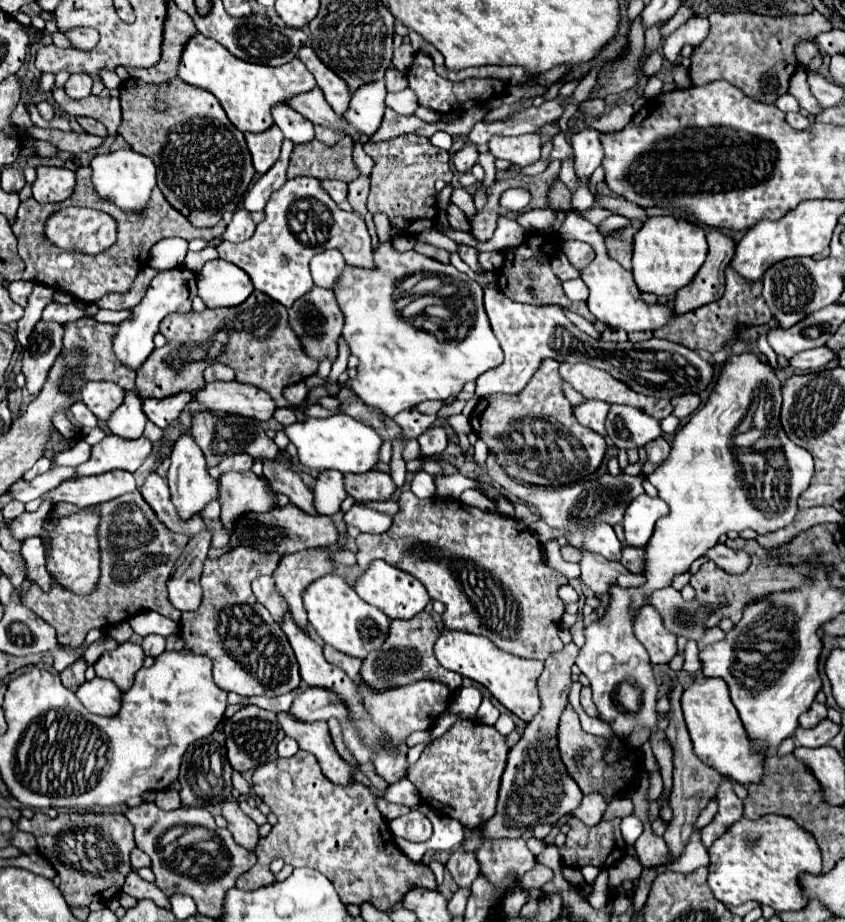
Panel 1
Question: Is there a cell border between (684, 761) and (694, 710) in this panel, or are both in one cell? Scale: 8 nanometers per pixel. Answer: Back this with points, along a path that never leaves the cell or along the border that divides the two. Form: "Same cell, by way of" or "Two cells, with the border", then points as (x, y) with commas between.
Two cells, with the border (684, 691), (681, 698), (682, 711), (695, 754), (705, 764), (715, 768), (725, 778)

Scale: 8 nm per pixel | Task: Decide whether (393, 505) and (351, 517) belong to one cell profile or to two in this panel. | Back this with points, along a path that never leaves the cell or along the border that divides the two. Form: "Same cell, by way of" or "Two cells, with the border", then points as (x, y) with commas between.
Two cells, with the border (364, 504), (369, 508), (373, 508), (373, 510), (378, 510), (379, 512), (390, 514), (393, 517)

